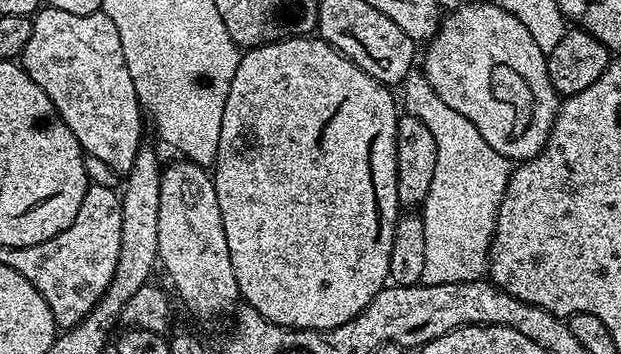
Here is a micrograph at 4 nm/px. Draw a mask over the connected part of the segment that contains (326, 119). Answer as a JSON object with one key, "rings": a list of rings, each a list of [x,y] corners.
{"rings":[[[305,36],[302,38],[287,38],[281,42],[271,42],[265,46],[251,47],[241,57],[238,64],[238,72],[234,72],[234,80],[230,84],[230,96],[226,96],[226,108],[222,112],[222,132],[218,136],[218,152],[214,163],[214,181],[216,183],[216,195],[218,196],[218,208],[222,212],[222,228],[226,232],[226,248],[230,248],[230,264],[234,264],[234,280],[238,280],[240,297],[247,305],[255,308],[266,320],[270,320],[276,326],[289,326],[291,330],[329,330],[338,328],[338,324],[346,324],[346,320],[354,320],[358,312],[362,312],[378,296],[378,292],[384,289],[389,281],[388,269],[390,268],[390,244],[394,240],[394,228],[398,217],[400,201],[396,195],[396,119],[398,117],[398,98],[383,82],[374,80],[358,64],[354,64],[345,54],[339,54],[334,47],[319,36]]]}

